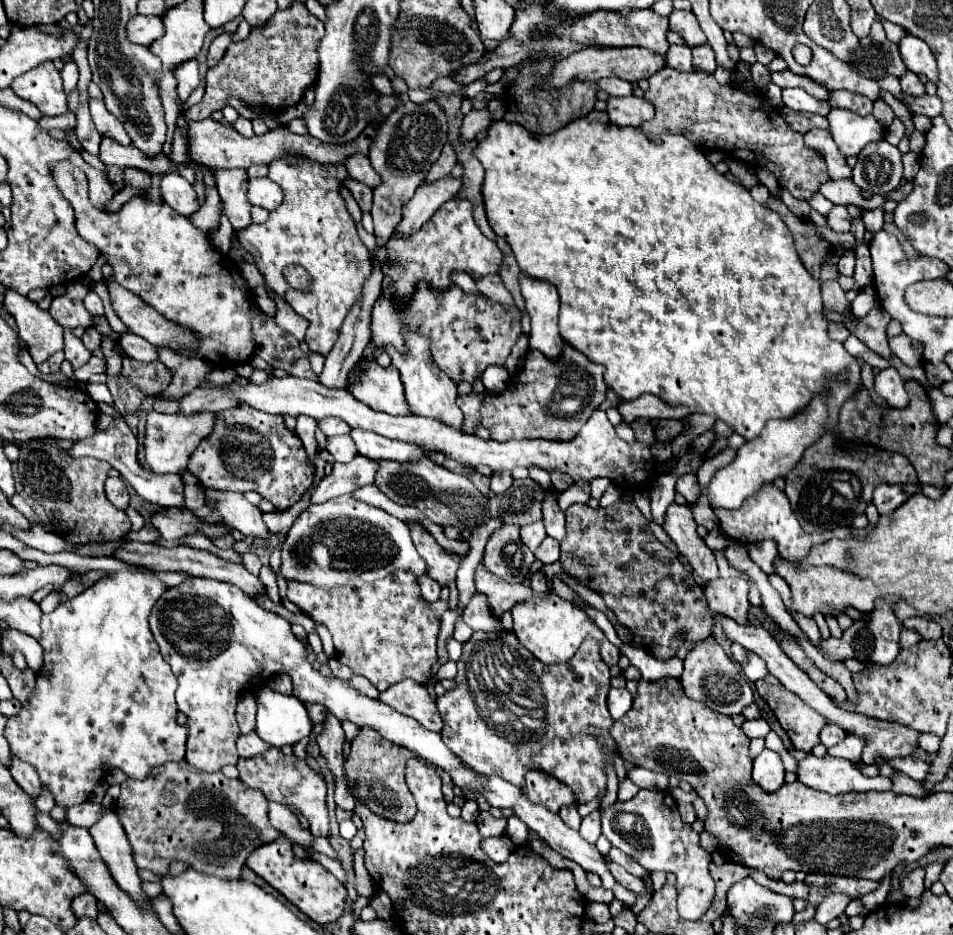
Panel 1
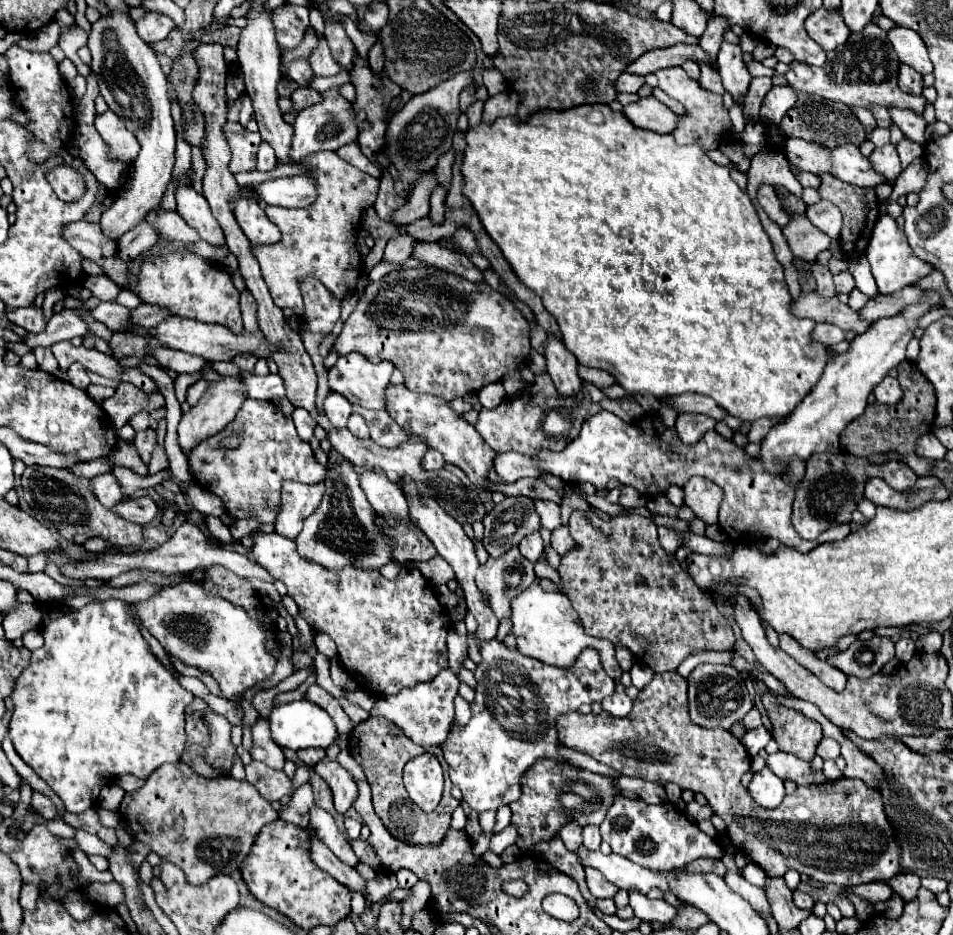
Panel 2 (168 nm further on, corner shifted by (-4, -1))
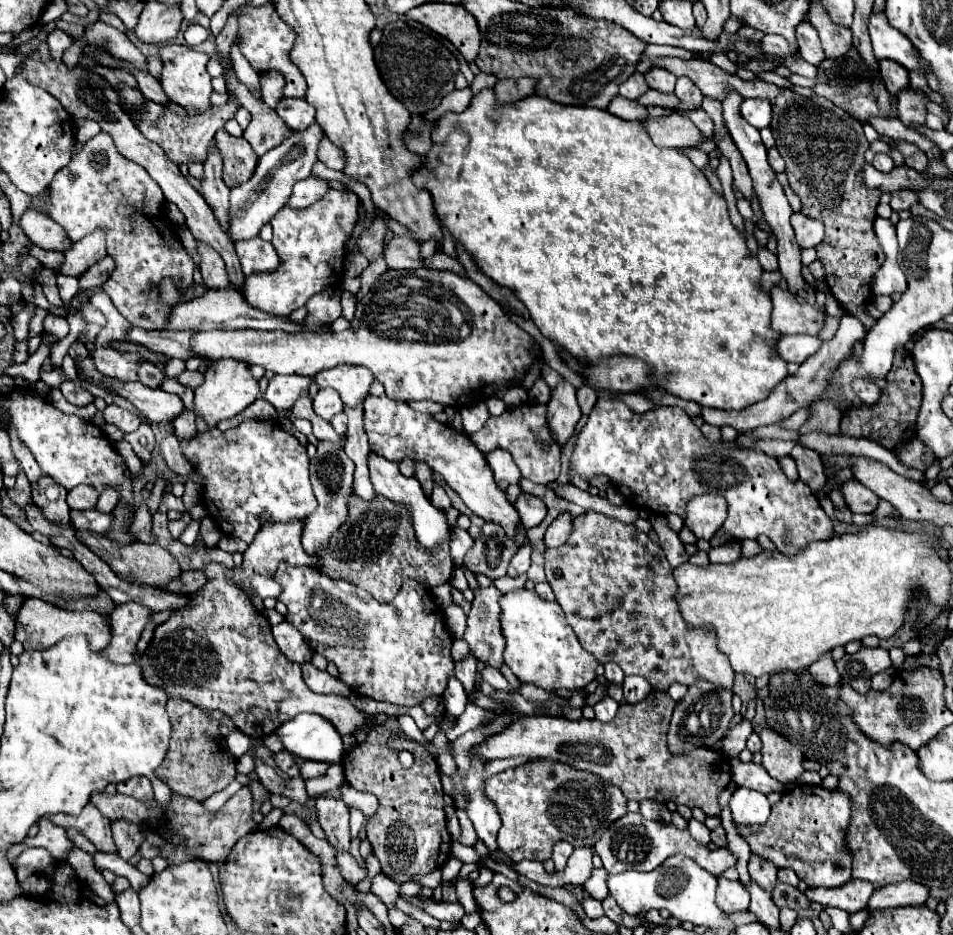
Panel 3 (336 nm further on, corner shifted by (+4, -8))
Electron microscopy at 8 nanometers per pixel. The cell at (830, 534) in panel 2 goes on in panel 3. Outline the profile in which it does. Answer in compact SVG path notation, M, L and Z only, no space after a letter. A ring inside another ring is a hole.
M600 395L574 447L570 477L574 477L576 473L586 481L604 473L616 483L618 491L628 503L632 501L636 507L648 507L652 513L660 515L676 513L683 520L686 518L686 504L690 497L718 491L728 501L728 519L724 521L723 528L730 531L732 537L744 541L756 539L758 535L768 535L778 551L788 555L798 553L810 541L832 537L832 521L820 509L820 503L812 495L808 485L804 485L802 481L790 483L782 473L778 461L762 453L760 447L744 447L738 441L708 441L680 407L658 407L648 413L634 413L620 399ZM786 529L790 529L790 541L782 537Z

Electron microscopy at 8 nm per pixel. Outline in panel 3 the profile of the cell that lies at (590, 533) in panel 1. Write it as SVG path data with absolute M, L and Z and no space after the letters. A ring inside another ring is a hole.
M588 509L584 515L574 519L574 531L562 547L546 549L546 579L580 645L590 651L598 663L604 665L614 661L620 665L624 675L640 675L656 691L668 691L674 683L690 687L698 679L706 679L732 691L734 671L730 661L726 661L726 655L718 651L714 631L708 627L694 629L684 623L674 601L676 581L664 551L634 525Z

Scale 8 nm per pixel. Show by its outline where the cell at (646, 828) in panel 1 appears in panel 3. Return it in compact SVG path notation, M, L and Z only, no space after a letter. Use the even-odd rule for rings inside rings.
M626 813L622 819L612 823L594 845L594 851L600 855L604 869L608 873L622 873L622 871L654 871L662 861L674 853L684 853L694 859L700 867L710 871L712 875L720 877L728 867L736 865L736 857L728 849L706 849L698 841L692 839L688 831L680 831L674 825L662 825L658 821L648 821L640 813Z

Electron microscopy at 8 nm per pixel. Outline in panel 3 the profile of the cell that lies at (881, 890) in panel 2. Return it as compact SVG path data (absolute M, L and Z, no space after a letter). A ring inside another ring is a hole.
M902 881L874 891L868 907L886 909L886 907L902 907L902 905L922 905L926 903L928 895L930 895L930 887L914 881Z

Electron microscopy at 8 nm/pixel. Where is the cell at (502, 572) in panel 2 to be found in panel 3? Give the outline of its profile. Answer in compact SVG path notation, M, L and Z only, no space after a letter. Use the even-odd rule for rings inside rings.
M492 585L488 589L474 591L472 611L468 615L468 629L464 633L464 641L470 647L470 653L478 657L486 667L500 669L504 665L504 637L500 633L500 607L498 599L502 593Z

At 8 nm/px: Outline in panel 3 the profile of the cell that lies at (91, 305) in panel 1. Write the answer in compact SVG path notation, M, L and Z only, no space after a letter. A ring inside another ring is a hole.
M132 327L128 331L130 341L136 341L140 345L146 345L150 351L154 353L162 353L166 357L178 357L182 361L194 357L194 353L190 353L190 337L194 337L196 331L184 329L184 331L176 331L176 329L164 329L164 331L146 331L146 329L138 329Z

